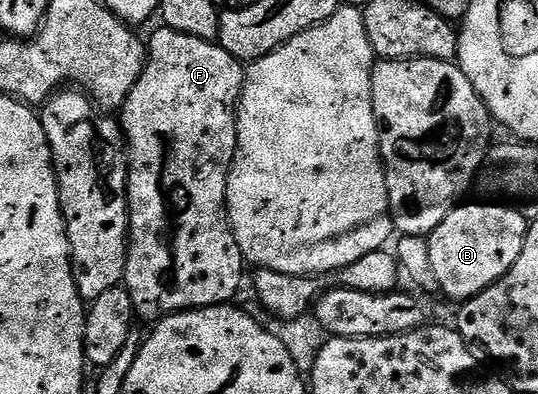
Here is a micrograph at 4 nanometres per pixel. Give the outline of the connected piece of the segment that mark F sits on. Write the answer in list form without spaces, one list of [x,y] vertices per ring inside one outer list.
[[[159,28],[159,31],[152,36],[151,42],[149,38],[149,53],[145,58],[145,65],[140,69],[138,78],[127,92],[126,98],[122,99],[121,106],[123,106],[123,115],[120,116],[118,125],[121,127],[121,138],[127,141],[127,158],[125,154],[125,166],[127,162],[127,182],[125,178],[125,193],[127,195],[127,259],[123,268],[122,285],[129,292],[131,297],[131,308],[136,319],[144,318],[148,324],[154,324],[160,318],[165,318],[169,314],[179,314],[183,310],[200,310],[203,306],[221,306],[232,301],[231,297],[239,290],[239,285],[243,282],[243,266],[245,267],[245,259],[241,248],[235,239],[235,233],[231,231],[231,223],[227,221],[227,173],[231,171],[231,161],[235,159],[235,149],[237,148],[237,128],[235,127],[235,116],[237,107],[239,105],[239,92],[243,89],[243,75],[245,73],[244,63],[239,59],[234,58],[229,52],[225,52],[225,48],[216,44],[215,42],[206,42],[197,36],[189,36],[182,34],[176,30],[169,30],[166,28]]]

